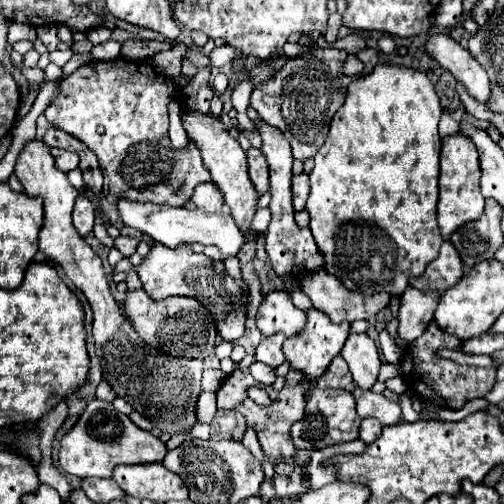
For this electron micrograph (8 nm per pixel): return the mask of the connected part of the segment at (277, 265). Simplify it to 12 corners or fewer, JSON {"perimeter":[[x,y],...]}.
{"perimeter":[[256,121],[270,167],[266,253],[282,291],[300,289],[294,265],[324,267],[292,207],[292,151],[280,129]]}

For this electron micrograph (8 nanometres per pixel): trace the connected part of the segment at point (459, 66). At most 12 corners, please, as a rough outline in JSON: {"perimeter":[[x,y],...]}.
{"perimeter":[[434,33],[426,49],[488,107],[490,81],[450,35]]}

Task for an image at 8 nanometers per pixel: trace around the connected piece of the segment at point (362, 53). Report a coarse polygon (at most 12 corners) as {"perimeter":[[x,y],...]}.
{"perimeter":[[360,49],[356,57],[366,65],[366,73],[378,65],[378,51]]}

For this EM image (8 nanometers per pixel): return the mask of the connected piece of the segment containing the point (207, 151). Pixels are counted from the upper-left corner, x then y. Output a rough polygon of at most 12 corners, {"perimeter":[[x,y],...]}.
{"perimeter":[[192,109],[186,133],[200,147],[246,241],[236,255],[252,261],[258,233],[256,193],[240,149],[226,127]]}

